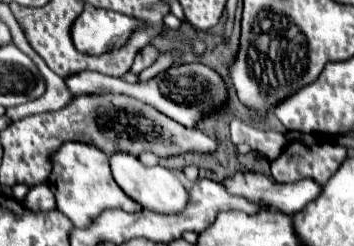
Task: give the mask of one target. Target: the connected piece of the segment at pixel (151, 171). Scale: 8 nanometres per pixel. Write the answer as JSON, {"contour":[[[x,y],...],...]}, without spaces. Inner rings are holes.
{"contour":[[[125,152],[115,154],[109,164],[111,164],[115,182],[123,188],[123,192],[127,192],[127,196],[137,200],[143,208],[153,210],[153,212],[183,212],[183,208],[187,208],[189,192],[167,168],[163,168],[163,166],[145,168],[137,156],[131,156]]]}

